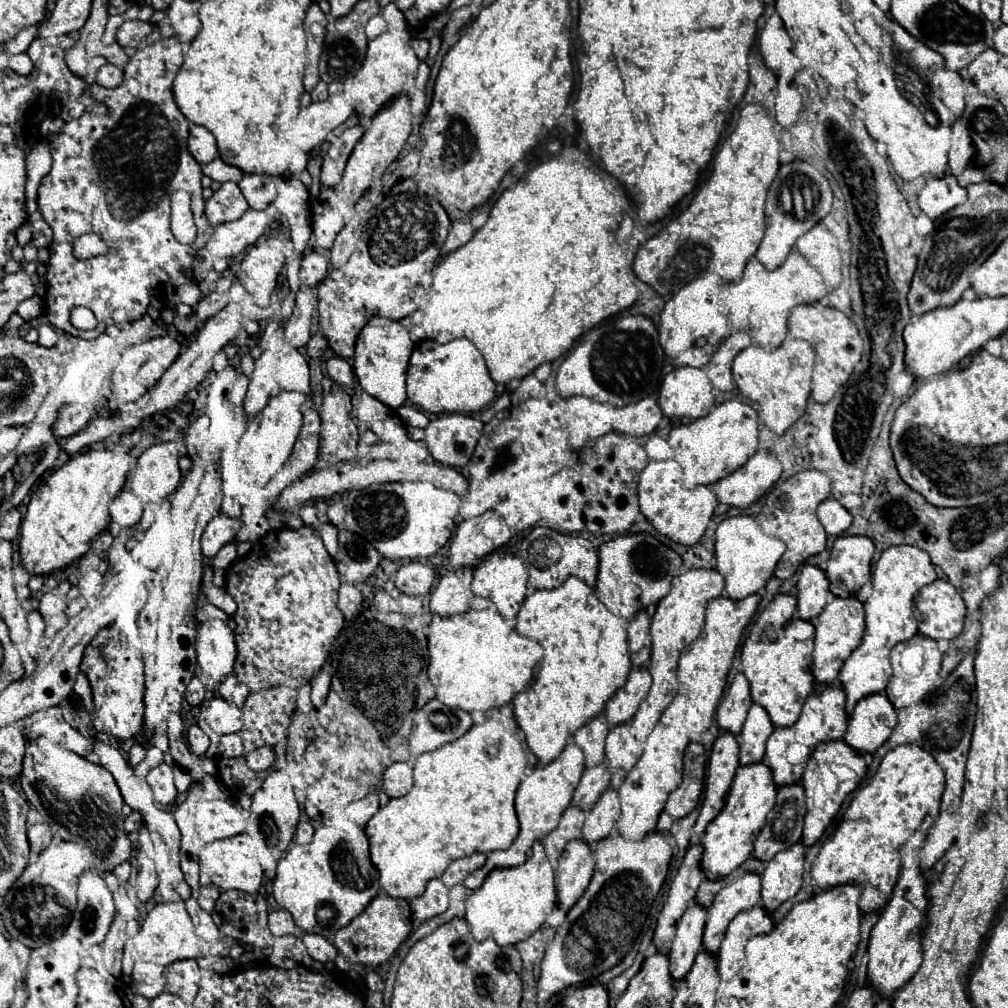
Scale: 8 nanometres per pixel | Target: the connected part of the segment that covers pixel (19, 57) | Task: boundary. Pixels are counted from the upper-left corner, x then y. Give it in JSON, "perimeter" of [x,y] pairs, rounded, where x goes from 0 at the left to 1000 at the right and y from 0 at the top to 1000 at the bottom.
{"perimeter":[[[17,53],[9,57],[9,66],[15,68],[19,74],[29,74],[33,70],[33,63],[25,53]]]}

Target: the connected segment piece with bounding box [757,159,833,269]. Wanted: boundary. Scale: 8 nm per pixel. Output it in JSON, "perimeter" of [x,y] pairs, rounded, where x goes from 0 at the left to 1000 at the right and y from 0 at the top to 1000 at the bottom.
{"perimeter":[[[795,158],[775,162],[767,182],[763,184],[763,195],[759,203],[761,229],[753,243],[751,257],[761,267],[771,267],[787,249],[789,239],[803,227],[807,227],[811,221],[814,221],[816,215],[824,209],[824,205],[826,205],[826,189],[822,186],[822,180],[805,162]]]}

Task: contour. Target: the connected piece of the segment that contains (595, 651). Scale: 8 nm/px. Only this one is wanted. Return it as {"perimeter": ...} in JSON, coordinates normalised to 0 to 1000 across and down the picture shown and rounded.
{"perimeter":[[[564,570],[561,578],[549,584],[529,584],[523,588],[515,608],[513,608],[513,626],[517,630],[533,634],[539,644],[541,652],[535,662],[535,668],[531,676],[527,678],[523,688],[513,688],[509,693],[511,711],[515,715],[515,721],[523,729],[525,743],[537,753],[545,755],[553,751],[564,731],[570,727],[574,719],[578,719],[580,713],[594,709],[602,697],[602,693],[622,676],[626,666],[626,654],[624,654],[624,640],[622,640],[622,624],[614,612],[610,612],[602,600],[594,594],[594,588],[590,582],[580,578],[578,574]]]}

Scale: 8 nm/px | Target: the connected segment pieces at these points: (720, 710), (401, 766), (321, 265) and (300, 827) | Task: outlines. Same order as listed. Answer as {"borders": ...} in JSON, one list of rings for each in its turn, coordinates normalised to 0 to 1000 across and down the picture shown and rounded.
{"borders":[[[[733,668],[721,689],[715,693],[711,701],[711,717],[715,723],[723,725],[725,729],[733,729],[735,721],[741,713],[741,705],[745,701],[745,691],[743,691],[743,678],[737,668]]],[[[390,757],[380,771],[382,787],[390,791],[402,789],[410,779],[410,761],[406,757]]],[[[307,249],[307,251],[299,257],[297,277],[299,277],[303,283],[314,283],[324,271],[326,271],[326,261],[324,261],[324,257],[322,257],[316,249]]],[[[297,814],[293,822],[293,834],[303,838],[309,834],[309,828],[311,828],[311,818],[307,814]]]]}

